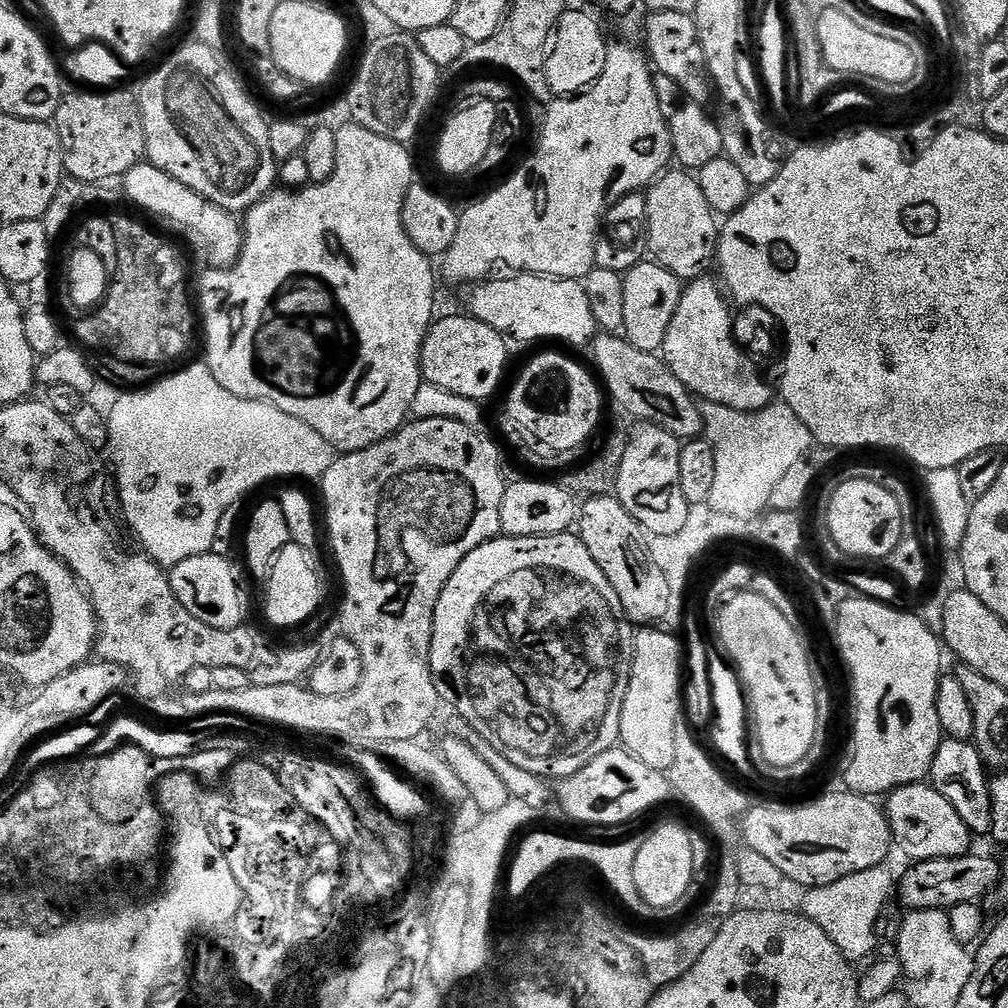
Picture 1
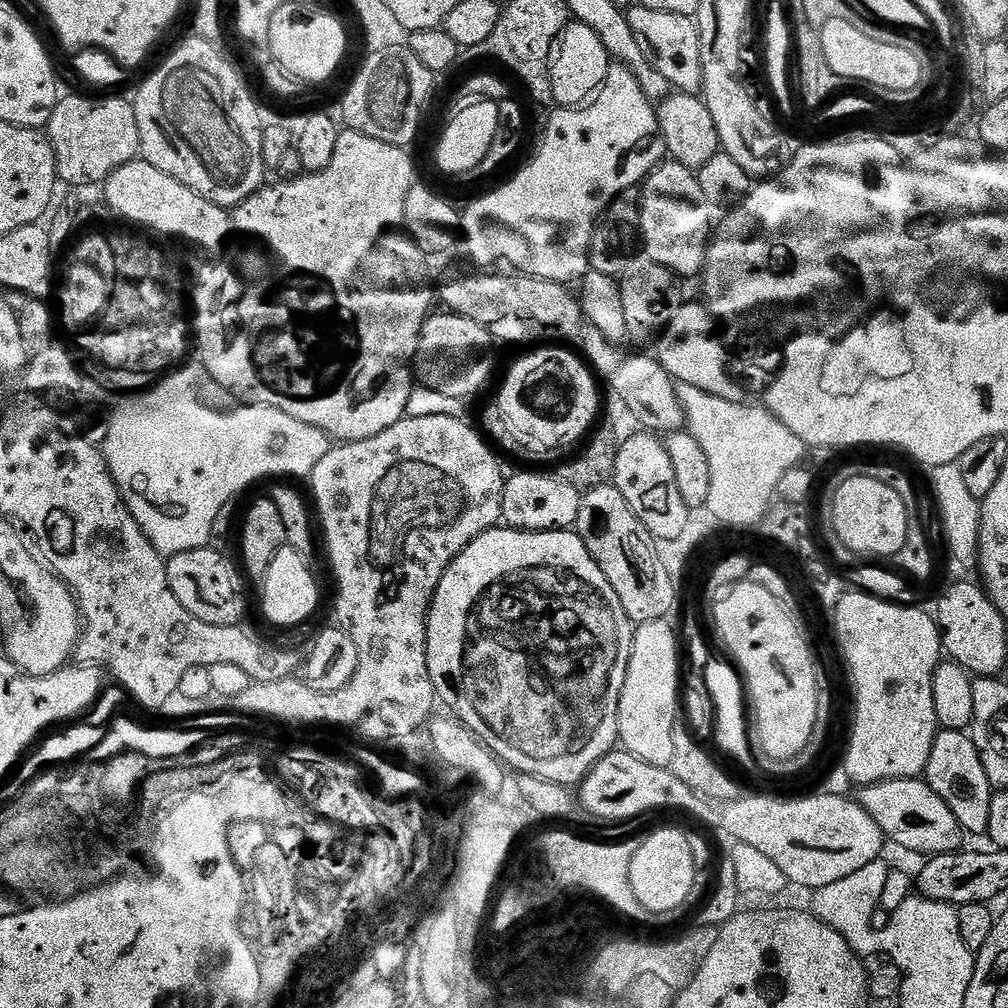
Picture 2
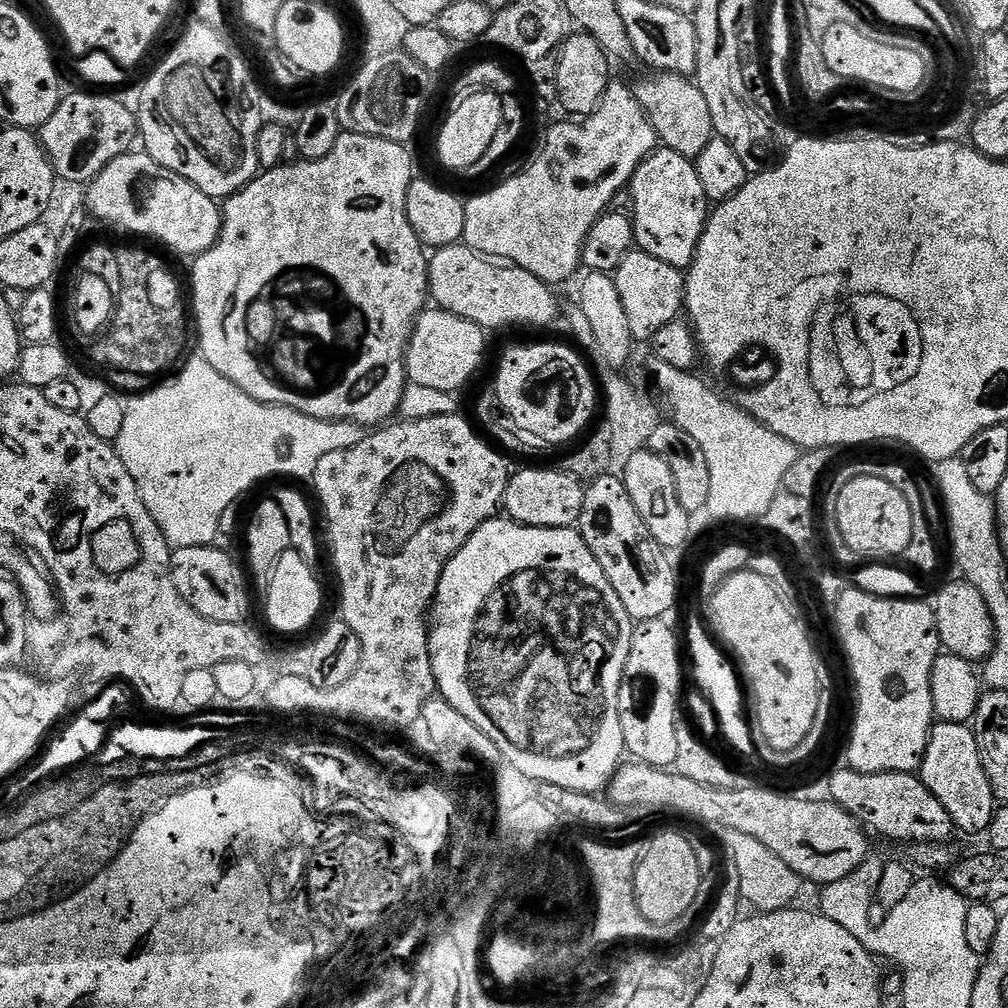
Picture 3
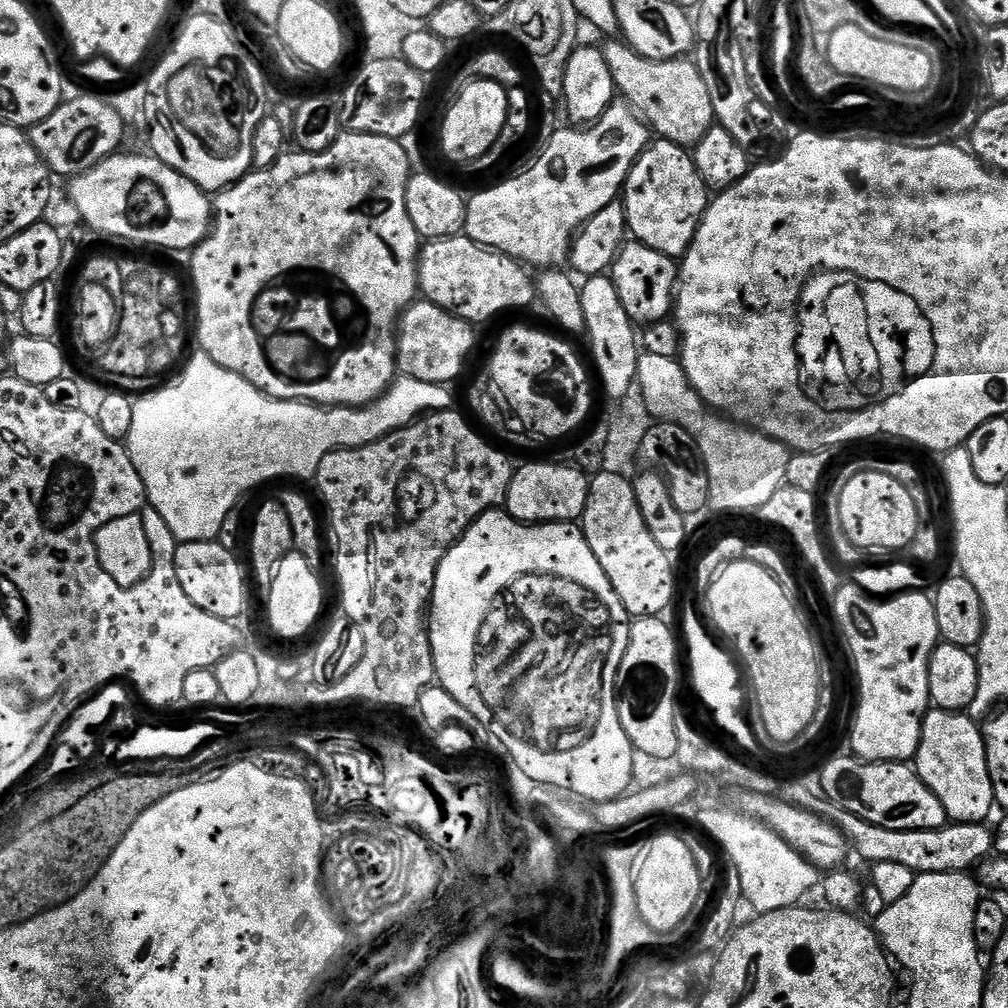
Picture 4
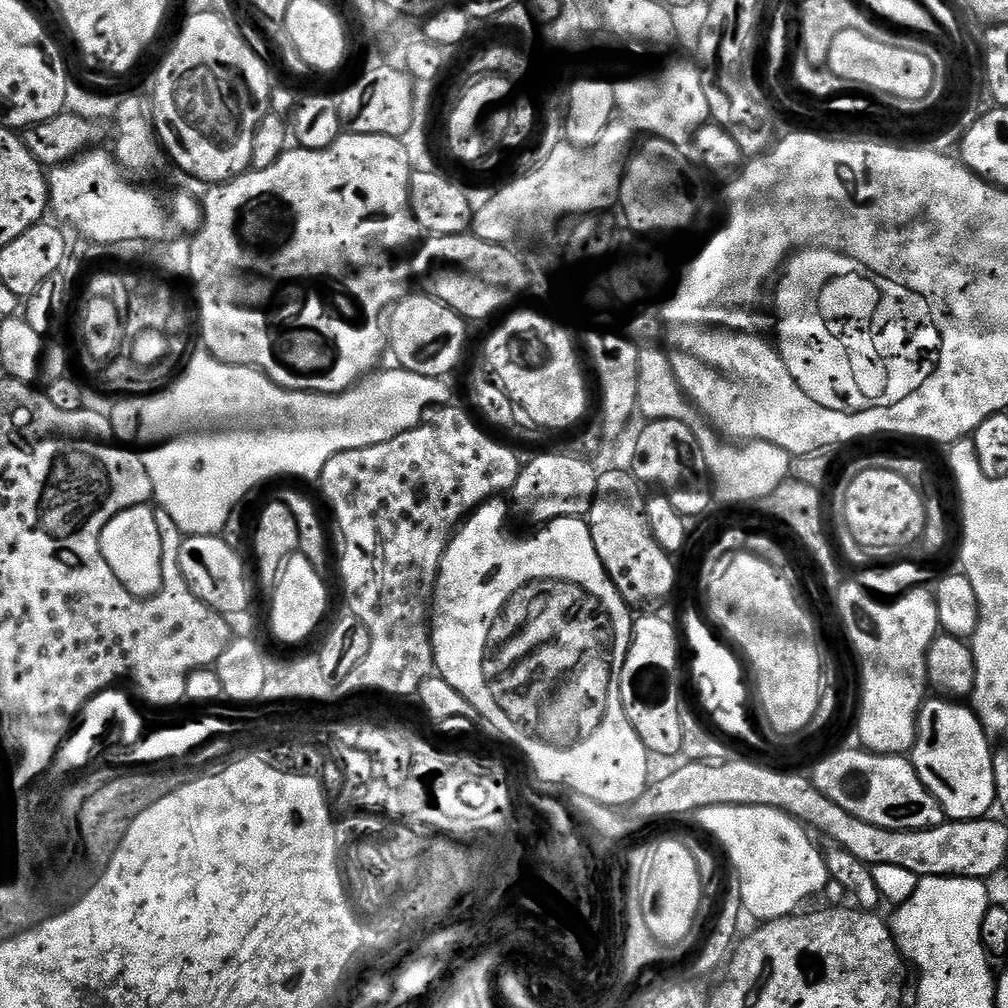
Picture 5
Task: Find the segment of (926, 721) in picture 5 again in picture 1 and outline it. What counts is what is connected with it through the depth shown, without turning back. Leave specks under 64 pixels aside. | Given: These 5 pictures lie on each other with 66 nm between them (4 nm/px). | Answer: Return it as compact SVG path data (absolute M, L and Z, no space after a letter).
M941 739L938 754L934 754L934 762L930 773L930 783L950 806L954 806L958 818L966 822L966 826L971 830L973 837L987 837L991 830L991 800L990 781L986 765L975 743L967 740Z

